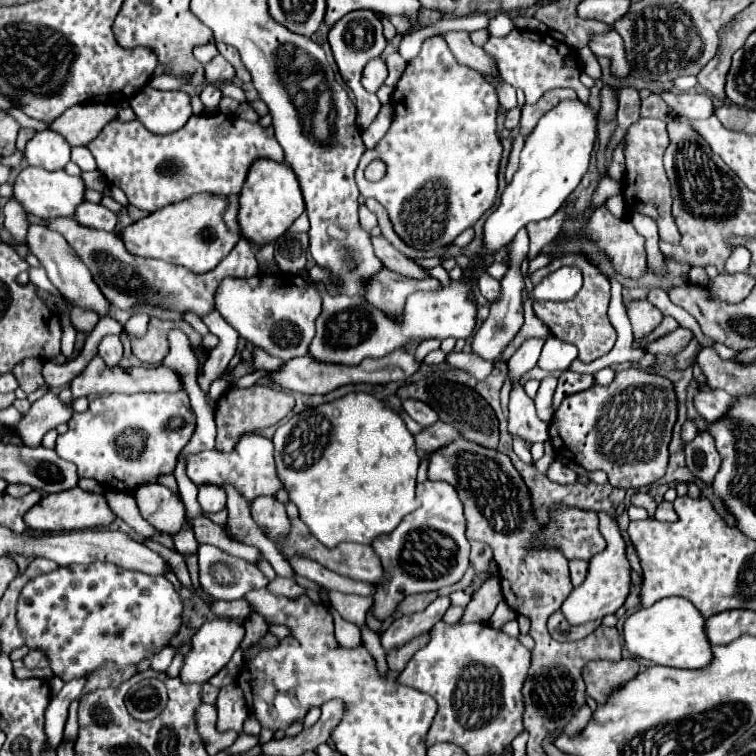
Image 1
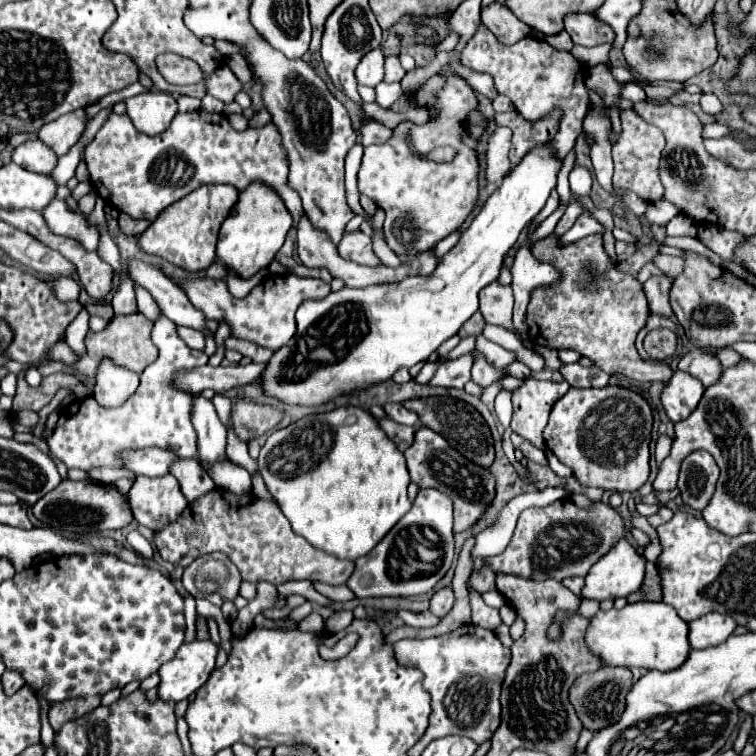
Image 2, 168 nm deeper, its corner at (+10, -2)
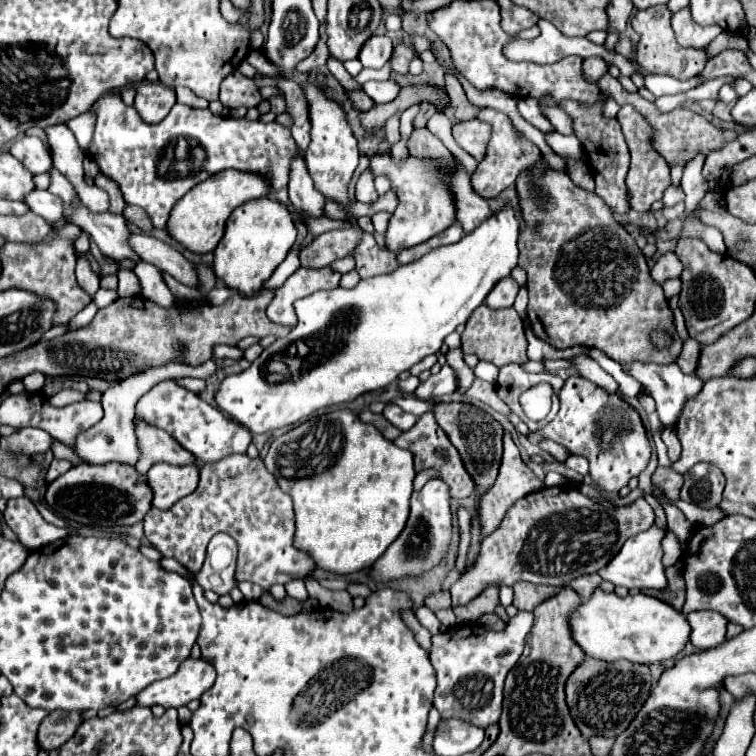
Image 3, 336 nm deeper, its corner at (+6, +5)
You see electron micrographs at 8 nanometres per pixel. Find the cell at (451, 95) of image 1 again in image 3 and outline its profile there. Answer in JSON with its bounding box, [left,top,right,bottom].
[371,153,455,253]

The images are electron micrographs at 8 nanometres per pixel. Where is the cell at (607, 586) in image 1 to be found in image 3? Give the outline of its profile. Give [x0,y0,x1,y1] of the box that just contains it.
[601,525,667,589]

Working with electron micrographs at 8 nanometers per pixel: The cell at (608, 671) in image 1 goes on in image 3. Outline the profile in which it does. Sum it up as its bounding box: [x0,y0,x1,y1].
[565,659,653,739]

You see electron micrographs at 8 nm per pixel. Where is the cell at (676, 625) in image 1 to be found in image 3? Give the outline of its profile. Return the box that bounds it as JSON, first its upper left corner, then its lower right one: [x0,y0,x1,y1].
[569,589,689,663]

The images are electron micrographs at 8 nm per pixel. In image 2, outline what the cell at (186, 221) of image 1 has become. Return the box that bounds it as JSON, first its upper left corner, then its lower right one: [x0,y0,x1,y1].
[137,184,239,272]

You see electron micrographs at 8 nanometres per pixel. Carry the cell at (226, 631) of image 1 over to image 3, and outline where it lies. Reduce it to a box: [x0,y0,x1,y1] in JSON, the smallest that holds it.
[135,659,215,709]

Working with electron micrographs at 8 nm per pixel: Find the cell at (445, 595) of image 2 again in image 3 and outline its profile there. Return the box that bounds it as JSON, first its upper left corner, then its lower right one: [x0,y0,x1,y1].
[451,487,655,607]

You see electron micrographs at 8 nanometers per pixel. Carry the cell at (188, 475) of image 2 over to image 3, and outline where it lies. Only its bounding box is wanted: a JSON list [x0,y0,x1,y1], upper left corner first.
[133,417,195,475]

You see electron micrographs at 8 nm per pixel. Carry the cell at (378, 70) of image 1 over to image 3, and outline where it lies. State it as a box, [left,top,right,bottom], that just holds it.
[359,35,393,69]

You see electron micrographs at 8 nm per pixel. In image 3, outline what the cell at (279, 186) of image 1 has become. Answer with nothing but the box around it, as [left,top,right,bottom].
[213,199,297,293]

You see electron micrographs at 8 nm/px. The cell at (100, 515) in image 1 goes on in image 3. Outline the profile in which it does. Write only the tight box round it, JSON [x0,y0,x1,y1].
[45,463,153,527]

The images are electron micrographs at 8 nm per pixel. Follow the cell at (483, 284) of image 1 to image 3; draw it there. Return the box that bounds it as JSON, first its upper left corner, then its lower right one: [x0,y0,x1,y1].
[485,277,519,309]

